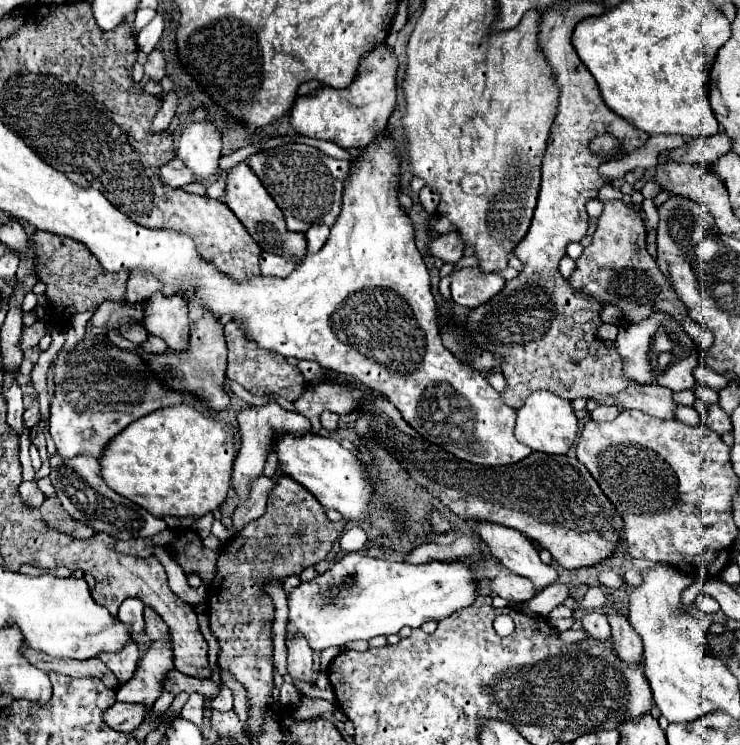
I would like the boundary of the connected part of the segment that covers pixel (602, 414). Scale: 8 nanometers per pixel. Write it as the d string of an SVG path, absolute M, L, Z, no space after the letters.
M599 405L597 409L591 411L591 419L593 421L611 421L619 415L617 407L607 407L607 405Z

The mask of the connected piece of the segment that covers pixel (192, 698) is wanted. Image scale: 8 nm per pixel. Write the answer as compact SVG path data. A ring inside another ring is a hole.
M189 695L189 701L185 703L181 717L195 723L201 729L203 727L203 707L205 707L205 701L199 695Z

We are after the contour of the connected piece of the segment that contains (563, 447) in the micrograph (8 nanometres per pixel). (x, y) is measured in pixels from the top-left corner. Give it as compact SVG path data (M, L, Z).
M535 391L521 409L517 409L517 423L515 423L515 437L531 447L533 451L549 453L549 455L563 455L569 451L577 435L577 417L571 407L571 401L553 395L551 391Z

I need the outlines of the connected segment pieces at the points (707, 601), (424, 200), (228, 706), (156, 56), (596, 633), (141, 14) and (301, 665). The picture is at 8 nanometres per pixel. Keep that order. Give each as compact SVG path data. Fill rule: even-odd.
M699 593L699 597L695 599L695 603L697 603L697 607L703 613L717 613L719 611L719 603L711 595L707 595L707 593Z
M424 186L420 191L419 197L422 206L428 215L434 215L440 201L440 196L433 192L429 187Z
M223 687L219 697L215 697L211 701L211 709L217 709L217 711L231 711L233 709L233 697L231 697L229 687Z
M153 49L147 55L147 63L145 63L145 77L143 83L147 83L149 79L153 81L161 81L165 77L165 57L159 49Z
M589 611L587 615L583 615L583 631L597 639L597 641L609 641L611 639L611 627L607 623L607 615L601 611Z
M139 9L137 11L137 17L135 17L135 31L139 33L153 17L155 17L155 11L153 9Z
M293 637L287 641L287 659L289 659L289 673L295 681L303 683L315 683L313 677L313 649L307 645L307 639Z

